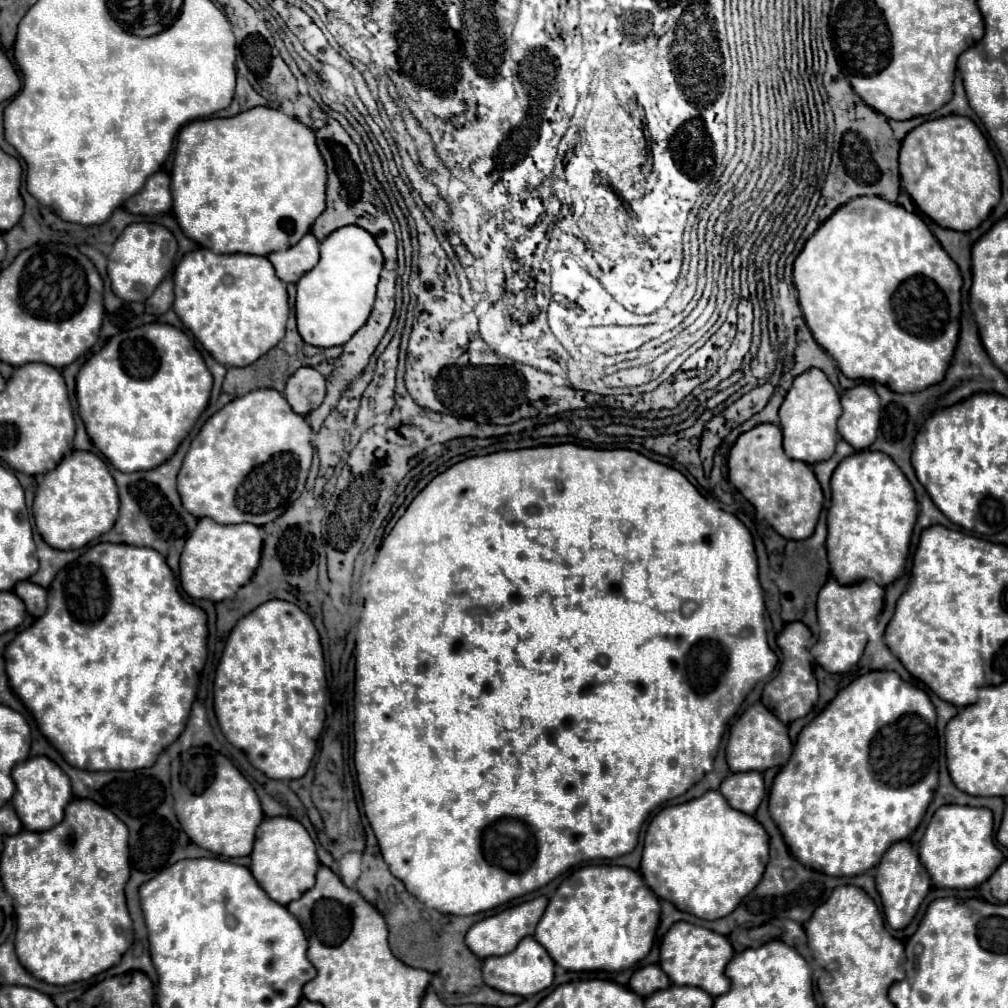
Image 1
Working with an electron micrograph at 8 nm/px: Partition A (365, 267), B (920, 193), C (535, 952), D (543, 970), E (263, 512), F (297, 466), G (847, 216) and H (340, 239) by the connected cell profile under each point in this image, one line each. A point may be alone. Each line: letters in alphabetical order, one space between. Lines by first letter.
A H
B
C D
E F
G

